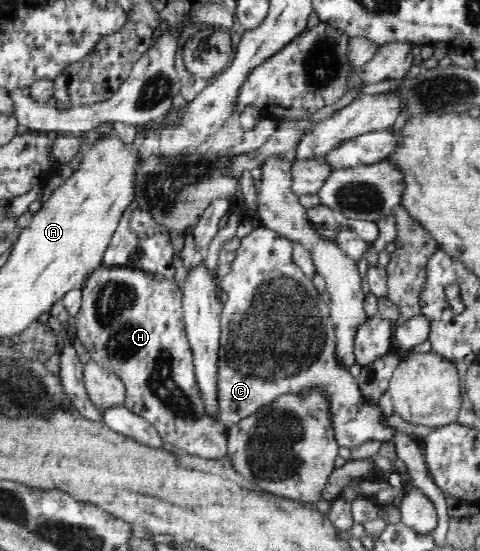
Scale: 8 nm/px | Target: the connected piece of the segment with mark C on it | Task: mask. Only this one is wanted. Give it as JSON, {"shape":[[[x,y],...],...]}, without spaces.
{"shape":[[[266,227],[256,228],[253,232],[250,232],[248,236],[242,238],[238,250],[236,250],[236,256],[234,260],[230,262],[230,272],[226,276],[217,277],[218,289],[226,293],[228,300],[224,302],[221,315],[220,315],[220,347],[219,347],[219,360],[218,360],[218,398],[220,401],[220,414],[218,414],[218,421],[224,424],[227,428],[236,424],[239,420],[246,418],[249,414],[256,412],[258,408],[272,402],[278,395],[298,392],[302,389],[308,389],[310,387],[320,387],[322,391],[330,394],[330,413],[332,413],[332,420],[334,421],[334,431],[336,431],[336,440],[338,445],[348,447],[358,447],[366,441],[378,440],[380,442],[387,442],[392,440],[394,436],[395,428],[384,424],[386,422],[386,416],[382,413],[378,404],[370,404],[363,399],[360,394],[357,379],[351,375],[349,370],[340,368],[334,357],[334,325],[331,320],[330,307],[322,301],[322,292],[316,290],[312,278],[304,275],[304,272],[294,264],[294,258],[292,258],[294,242],[279,236],[274,230]]]}

